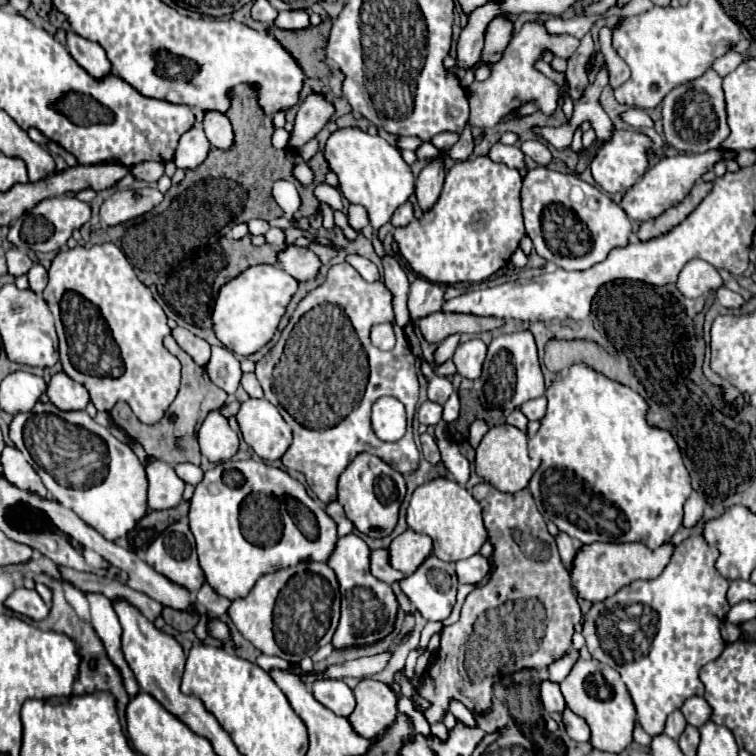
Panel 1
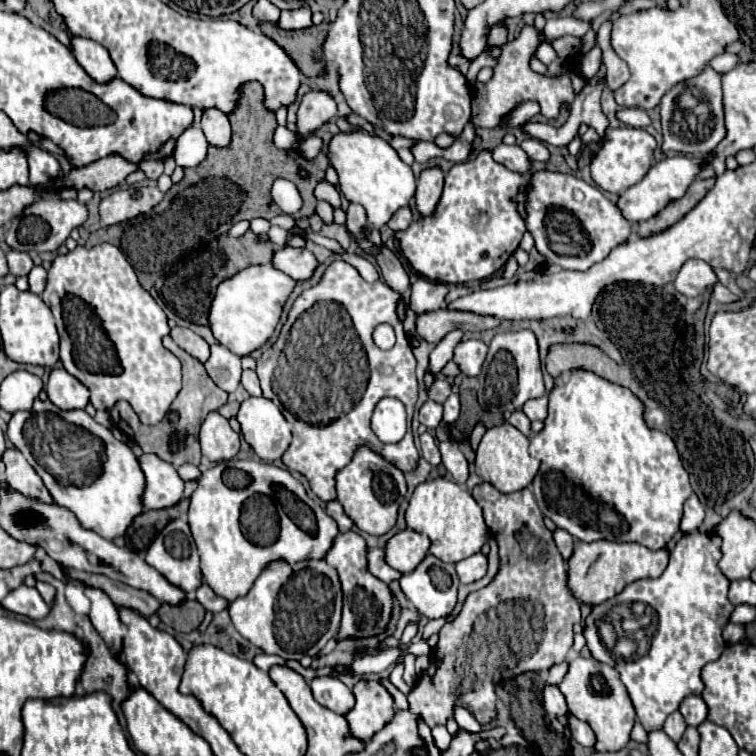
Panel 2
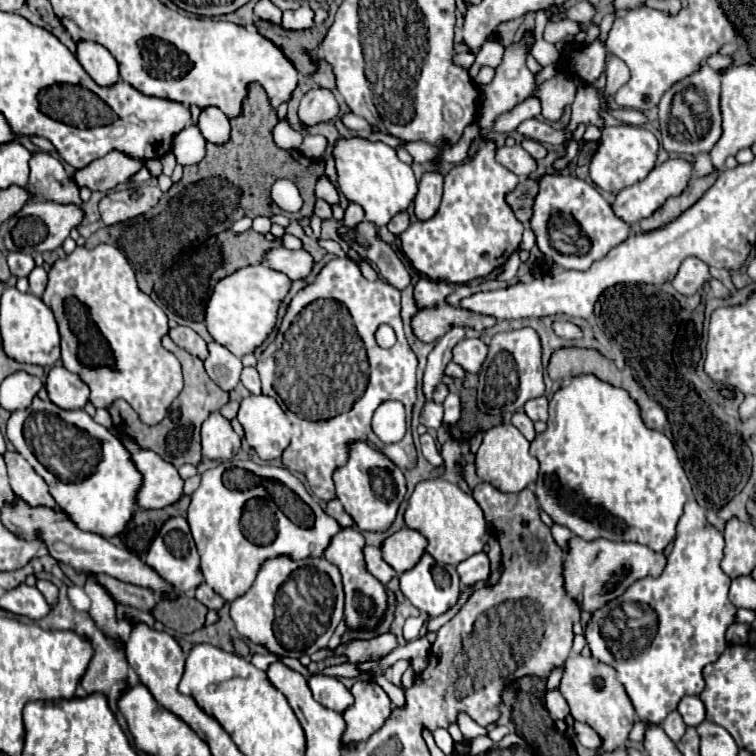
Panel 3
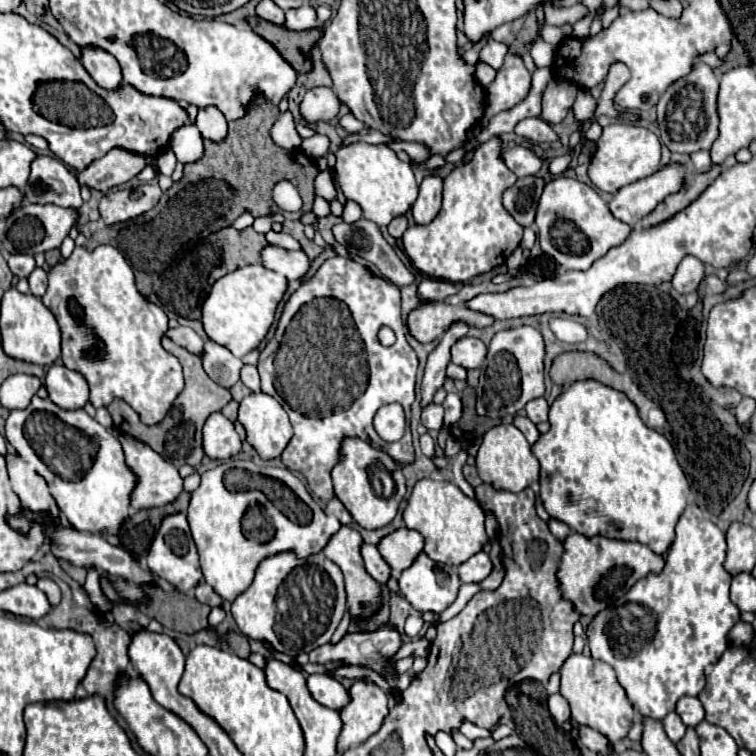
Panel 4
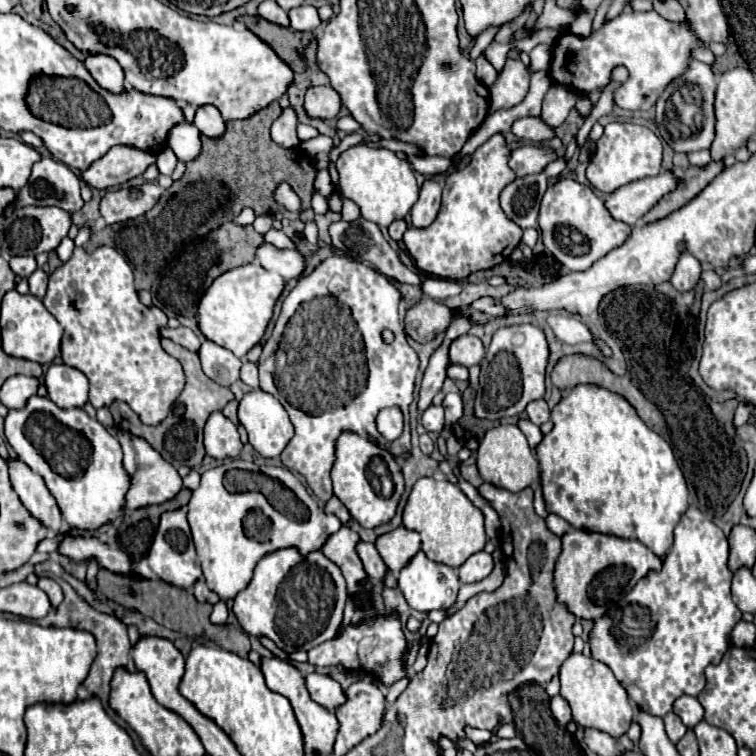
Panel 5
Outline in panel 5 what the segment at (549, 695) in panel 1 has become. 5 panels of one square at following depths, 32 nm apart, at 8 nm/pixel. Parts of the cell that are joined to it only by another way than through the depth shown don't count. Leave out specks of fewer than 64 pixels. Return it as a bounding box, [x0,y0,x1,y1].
[550,694,572,726]

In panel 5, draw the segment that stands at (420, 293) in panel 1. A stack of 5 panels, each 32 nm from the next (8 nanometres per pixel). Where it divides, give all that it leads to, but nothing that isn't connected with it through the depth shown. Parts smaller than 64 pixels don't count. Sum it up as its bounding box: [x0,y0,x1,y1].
[422,278,462,300]

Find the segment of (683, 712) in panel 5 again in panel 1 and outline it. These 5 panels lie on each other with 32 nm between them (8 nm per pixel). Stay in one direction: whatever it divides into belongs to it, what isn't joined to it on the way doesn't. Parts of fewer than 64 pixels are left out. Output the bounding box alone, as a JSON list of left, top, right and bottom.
[680,696,712,728]

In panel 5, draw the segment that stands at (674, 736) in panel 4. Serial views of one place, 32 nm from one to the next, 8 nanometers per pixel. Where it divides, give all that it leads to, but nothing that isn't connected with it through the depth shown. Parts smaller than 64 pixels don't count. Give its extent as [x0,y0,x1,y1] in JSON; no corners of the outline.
[664,712,688,744]

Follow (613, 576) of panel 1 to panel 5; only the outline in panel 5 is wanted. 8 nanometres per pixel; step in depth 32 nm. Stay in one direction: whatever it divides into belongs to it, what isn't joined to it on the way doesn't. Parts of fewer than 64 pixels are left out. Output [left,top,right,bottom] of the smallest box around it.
[554,530,662,620]

